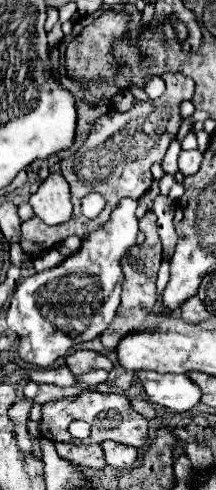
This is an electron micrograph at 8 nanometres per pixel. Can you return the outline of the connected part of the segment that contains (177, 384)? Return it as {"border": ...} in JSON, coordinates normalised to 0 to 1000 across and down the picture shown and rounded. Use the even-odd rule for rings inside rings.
{"border":[[[639,757],[639,778],[657,782],[685,818],[778,831],[787,839],[843,843],[880,839],[926,818],[926,794],[870,778],[861,765]]]}

